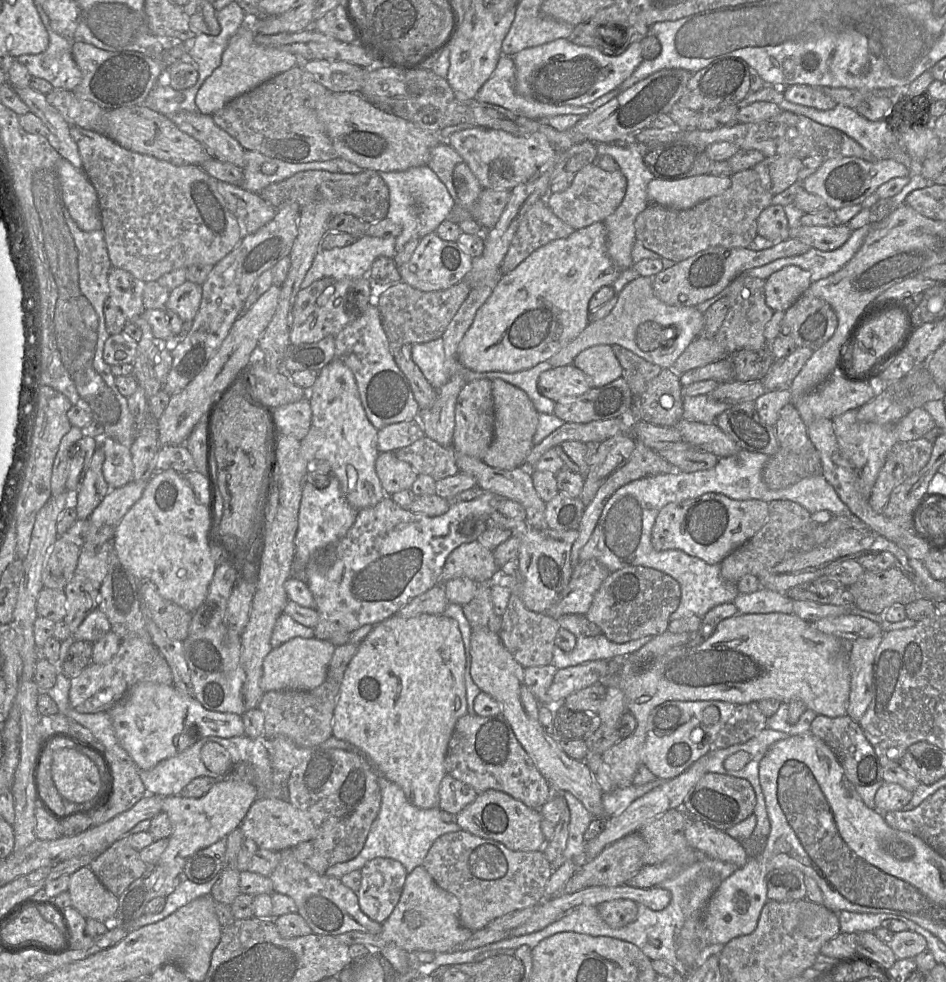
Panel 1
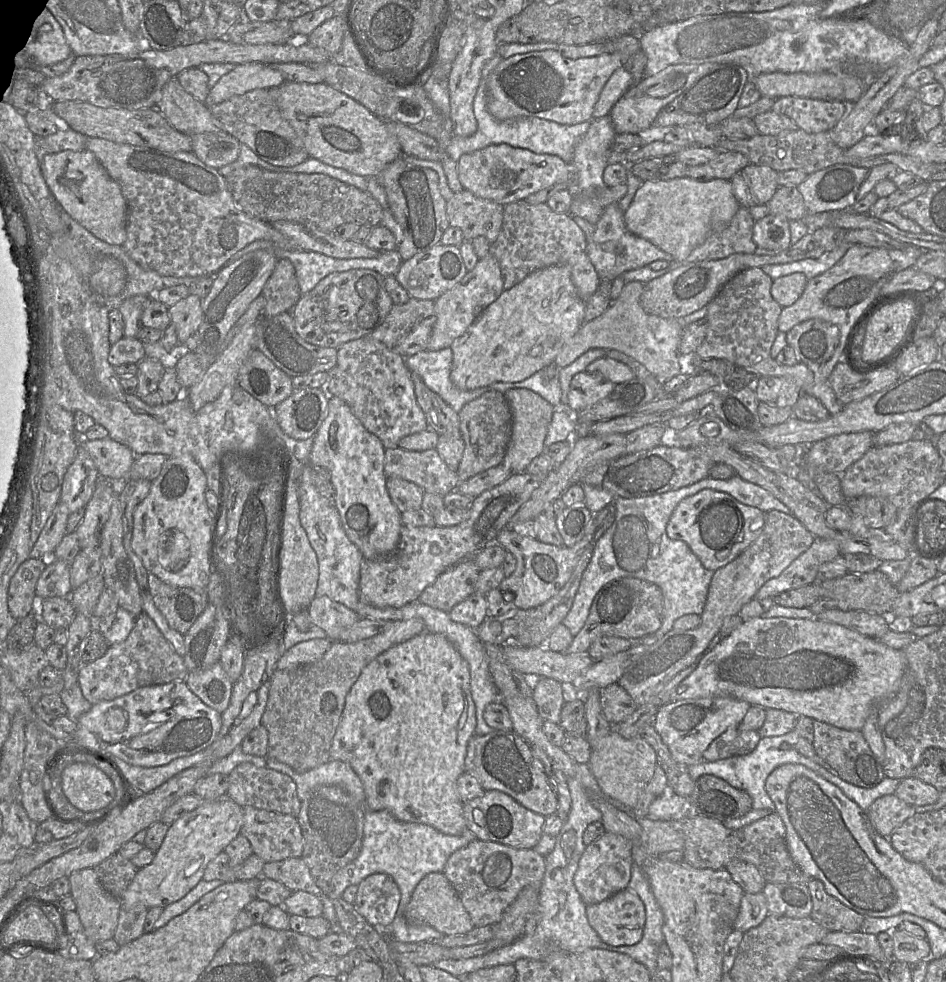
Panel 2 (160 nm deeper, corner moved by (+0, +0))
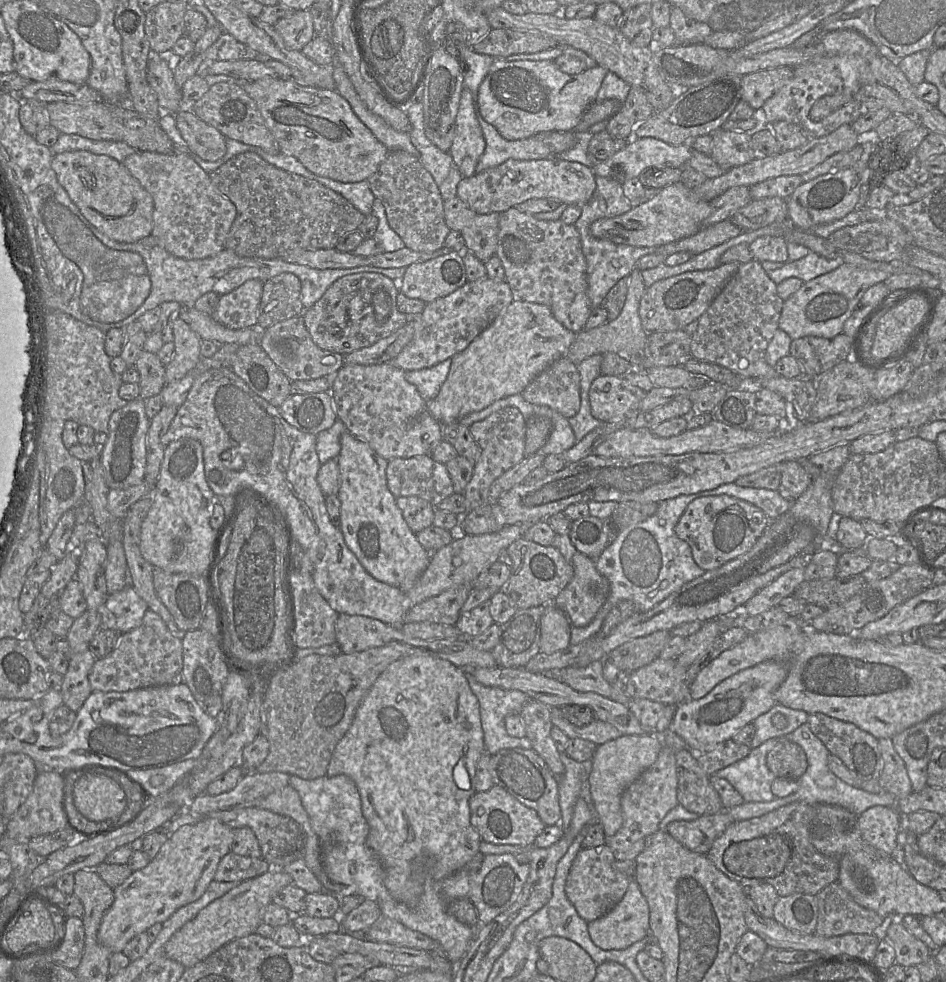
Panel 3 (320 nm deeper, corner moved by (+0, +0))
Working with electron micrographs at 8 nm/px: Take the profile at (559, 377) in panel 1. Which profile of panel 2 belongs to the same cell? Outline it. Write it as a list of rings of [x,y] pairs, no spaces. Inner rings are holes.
[[[577,373],[570,383],[568,405],[575,412],[591,407],[607,397],[616,385],[600,373]]]

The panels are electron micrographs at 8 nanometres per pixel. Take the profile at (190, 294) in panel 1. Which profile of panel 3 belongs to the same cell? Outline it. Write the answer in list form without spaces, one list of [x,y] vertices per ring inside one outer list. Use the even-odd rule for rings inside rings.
[[[179,316],[172,321],[175,351],[171,362],[166,366],[166,384],[184,378],[199,362],[200,336]]]

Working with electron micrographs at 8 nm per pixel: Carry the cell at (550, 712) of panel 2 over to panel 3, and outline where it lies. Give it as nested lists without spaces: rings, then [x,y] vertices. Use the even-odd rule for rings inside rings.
[[[560,707],[550,708],[550,711],[553,726],[562,730],[569,738],[589,740],[599,746],[623,735],[613,725],[596,718],[584,727],[577,727],[561,715]]]

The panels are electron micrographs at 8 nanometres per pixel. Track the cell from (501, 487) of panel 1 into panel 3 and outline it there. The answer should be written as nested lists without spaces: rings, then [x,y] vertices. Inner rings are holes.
[[[556,534],[552,545],[561,552],[574,569],[572,580],[556,597],[554,604],[566,614],[572,626],[585,627],[592,622],[607,601],[610,595],[609,581],[597,571],[595,560],[575,548],[569,535]]]

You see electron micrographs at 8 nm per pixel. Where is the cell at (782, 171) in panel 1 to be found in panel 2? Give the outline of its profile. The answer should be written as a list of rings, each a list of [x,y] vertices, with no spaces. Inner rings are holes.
[[[750,164],[730,180],[736,201],[750,208],[767,204],[776,192],[779,173],[769,166]]]

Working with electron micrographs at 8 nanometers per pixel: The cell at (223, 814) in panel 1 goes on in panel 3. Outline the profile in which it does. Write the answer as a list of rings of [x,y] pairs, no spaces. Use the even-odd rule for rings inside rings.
[[[205,817],[196,824],[184,825],[168,835],[158,854],[149,864],[133,871],[114,889],[114,902],[103,915],[97,939],[111,952],[122,952],[126,944],[137,934],[145,932],[156,923],[165,922],[179,908],[198,900],[214,880],[220,860],[229,852],[233,843],[233,829],[216,818]]]

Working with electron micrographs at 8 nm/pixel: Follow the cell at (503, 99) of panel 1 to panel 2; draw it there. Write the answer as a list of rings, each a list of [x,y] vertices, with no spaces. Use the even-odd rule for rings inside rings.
[[[497,54],[486,62],[482,69],[481,81],[474,98],[474,115],[477,120],[477,131],[472,136],[460,137],[453,135],[450,144],[446,149],[448,155],[458,162],[459,158],[466,153],[485,148],[495,144],[509,144],[517,148],[525,148],[535,153],[552,154],[561,157],[566,163],[571,163],[574,157],[575,146],[578,140],[586,133],[594,118],[574,125],[560,124],[554,121],[537,117],[524,117],[507,121],[496,119],[488,111],[488,77],[492,70],[503,60]]]

